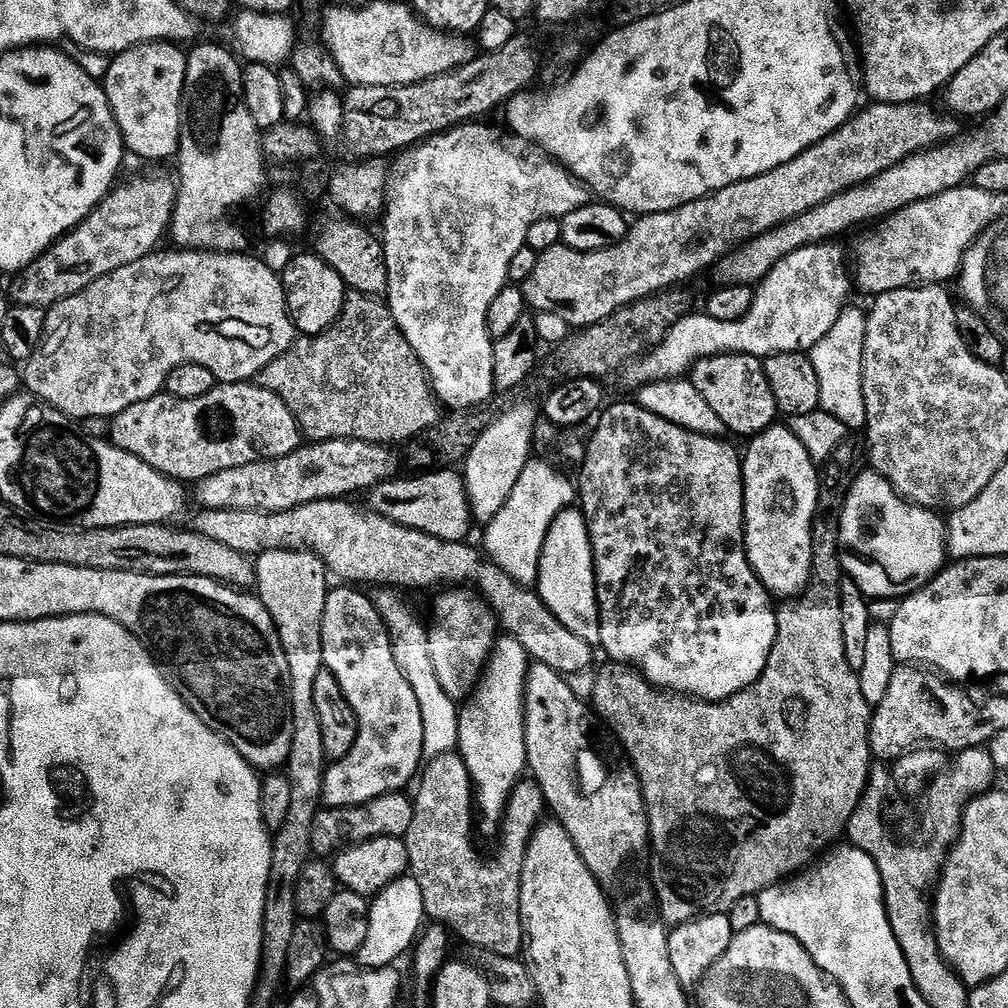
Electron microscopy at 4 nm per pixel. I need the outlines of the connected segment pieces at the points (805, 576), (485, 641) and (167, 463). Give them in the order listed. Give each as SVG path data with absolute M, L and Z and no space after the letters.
M773 426L751 437L748 449L742 452L744 553L769 593L796 598L813 578L812 519L820 504L820 480L806 446L788 426L780 427Z
M456 586L452 590L437 598L432 608L432 621L427 621L428 654L442 690L451 700L463 702L472 695L484 665L488 663L492 646L498 639L498 621L479 591L468 586Z
M220 382L206 394L189 400L179 400L167 394L152 396L111 417L110 424L110 440L115 447L134 454L154 470L177 482L205 480L210 474L218 474L218 470L230 470L259 460L273 460L293 452L302 444L302 433L296 427L290 409L271 390L260 387L256 382Z

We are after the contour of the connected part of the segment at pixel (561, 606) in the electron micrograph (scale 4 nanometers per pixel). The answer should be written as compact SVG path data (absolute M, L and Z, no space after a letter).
M588 533L584 534L584 552L576 552L576 560L572 560L572 564L552 564L552 556L548 556L548 560L539 557L534 582L537 582L534 584L537 596L560 625L588 644L599 645L600 609L597 606L595 568Z

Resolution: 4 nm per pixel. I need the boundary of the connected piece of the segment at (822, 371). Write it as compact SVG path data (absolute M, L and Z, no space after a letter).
M848 308L832 321L832 329L810 350L810 359L820 383L820 408L836 416L849 429L865 427L866 406L862 394L862 354L866 338L865 309Z

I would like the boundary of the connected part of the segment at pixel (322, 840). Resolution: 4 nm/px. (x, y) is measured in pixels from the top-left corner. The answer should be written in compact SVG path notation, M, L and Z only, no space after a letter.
M403 791L391 792L365 804L349 808L321 807L315 813L310 826L309 841L312 844L313 853L320 858L332 858L343 852L344 849L367 840L383 836L403 837L412 821L412 800L404 795Z

